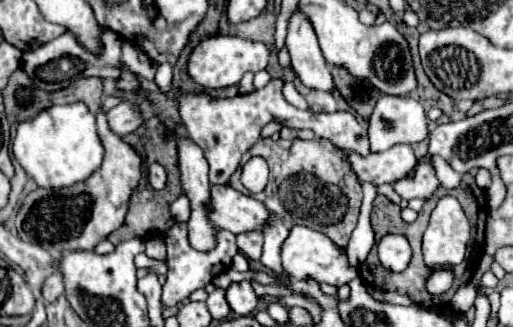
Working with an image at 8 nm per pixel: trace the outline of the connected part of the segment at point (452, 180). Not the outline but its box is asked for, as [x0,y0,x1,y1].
[432,157,462,189]

